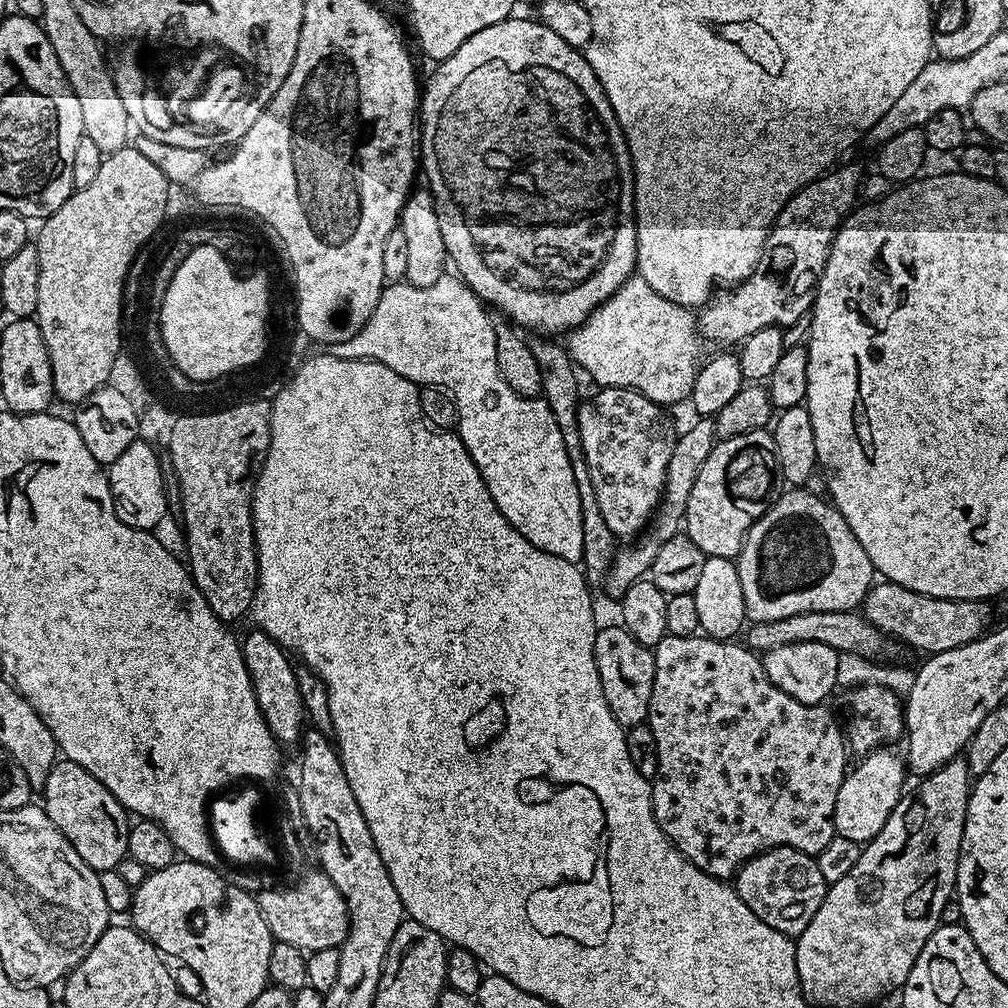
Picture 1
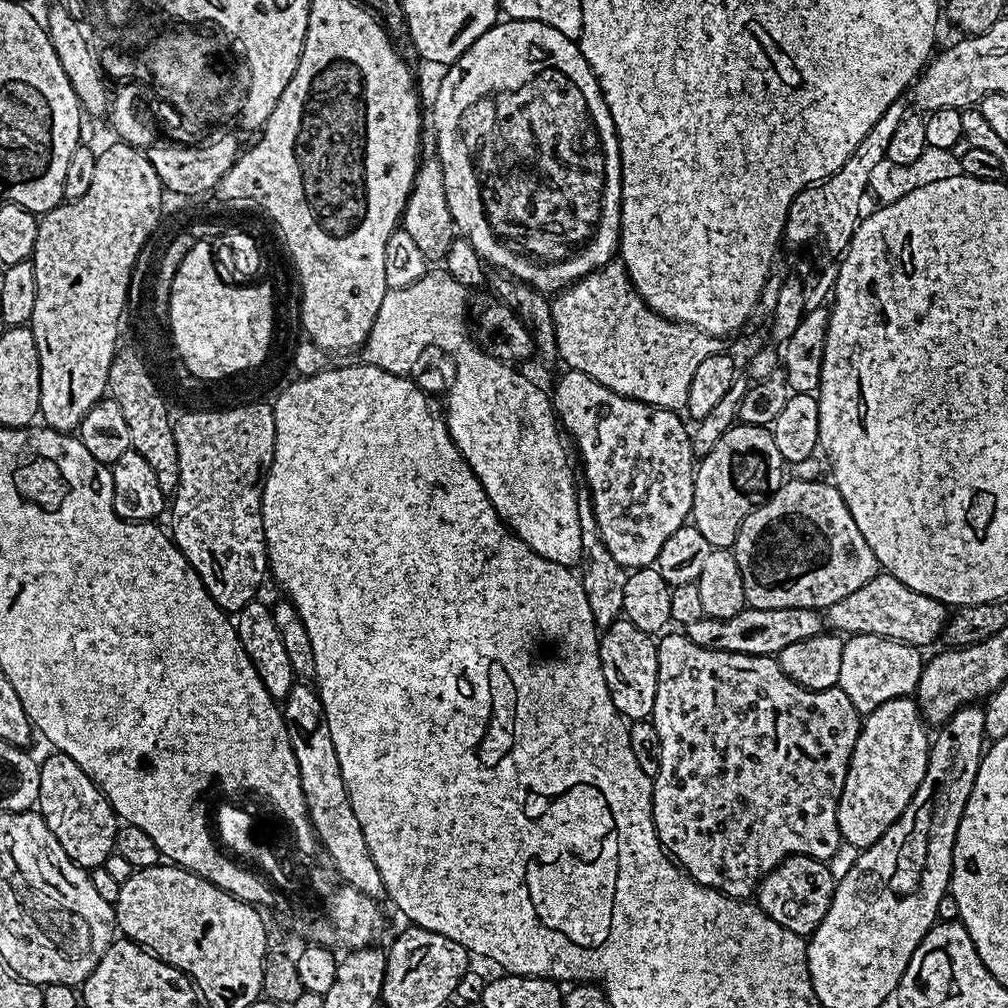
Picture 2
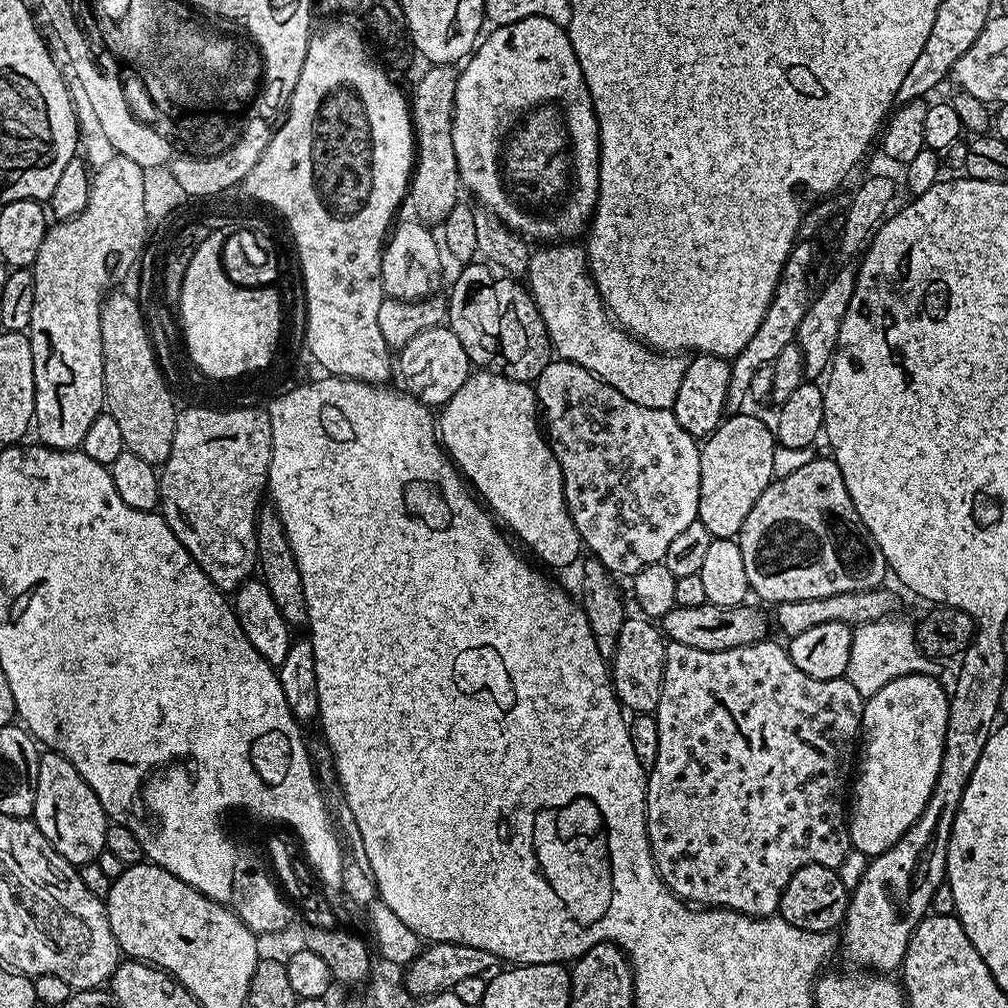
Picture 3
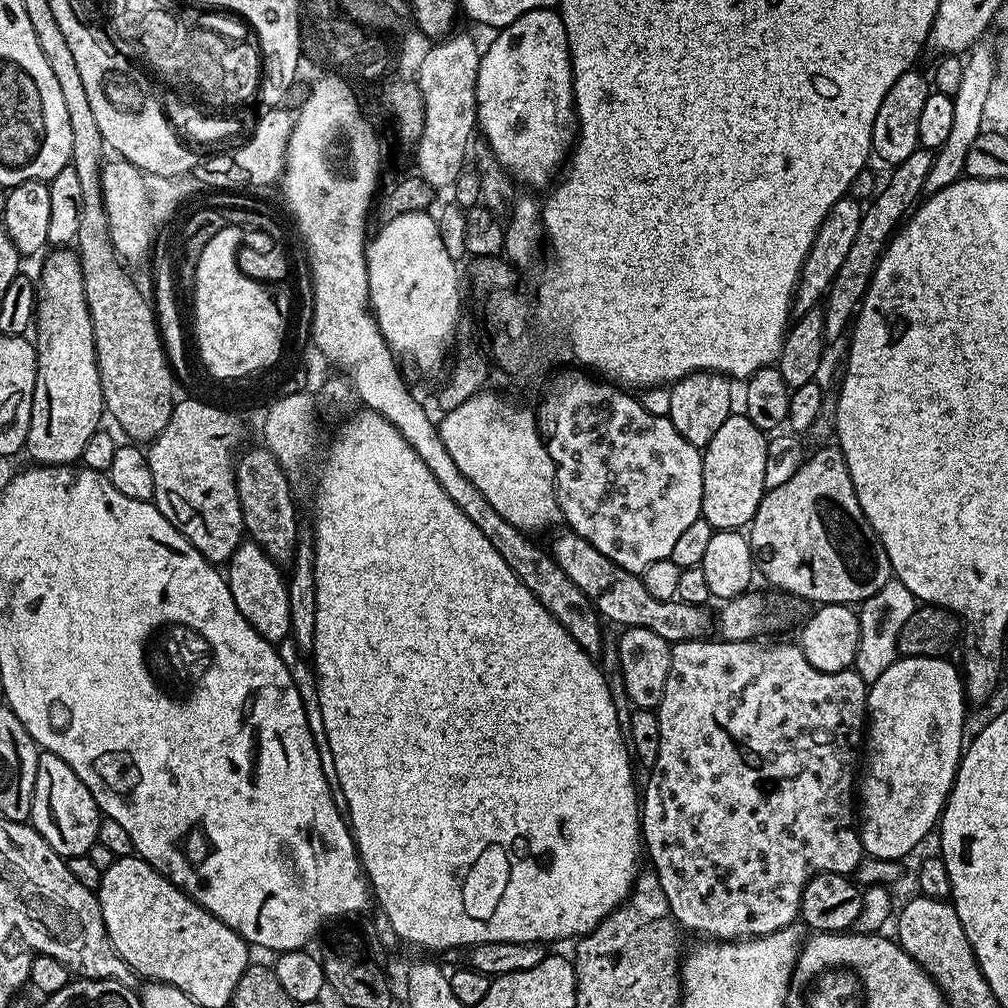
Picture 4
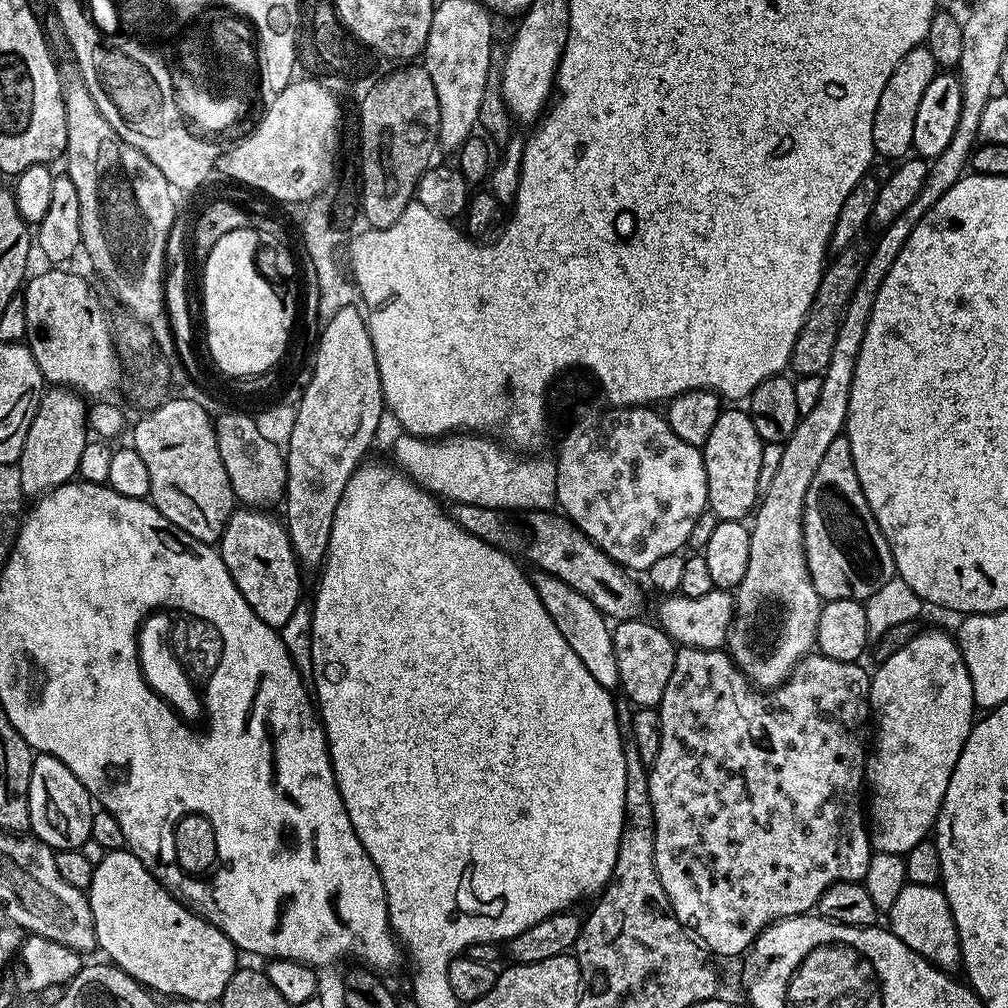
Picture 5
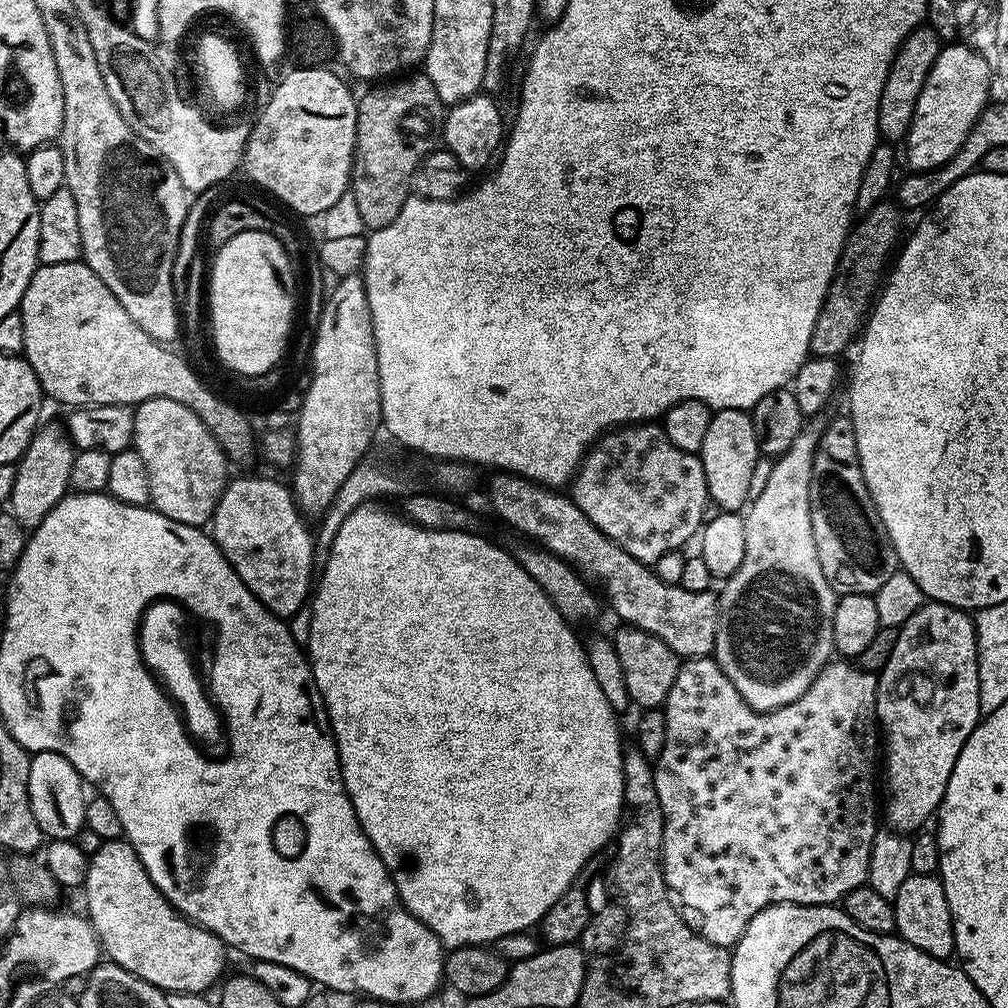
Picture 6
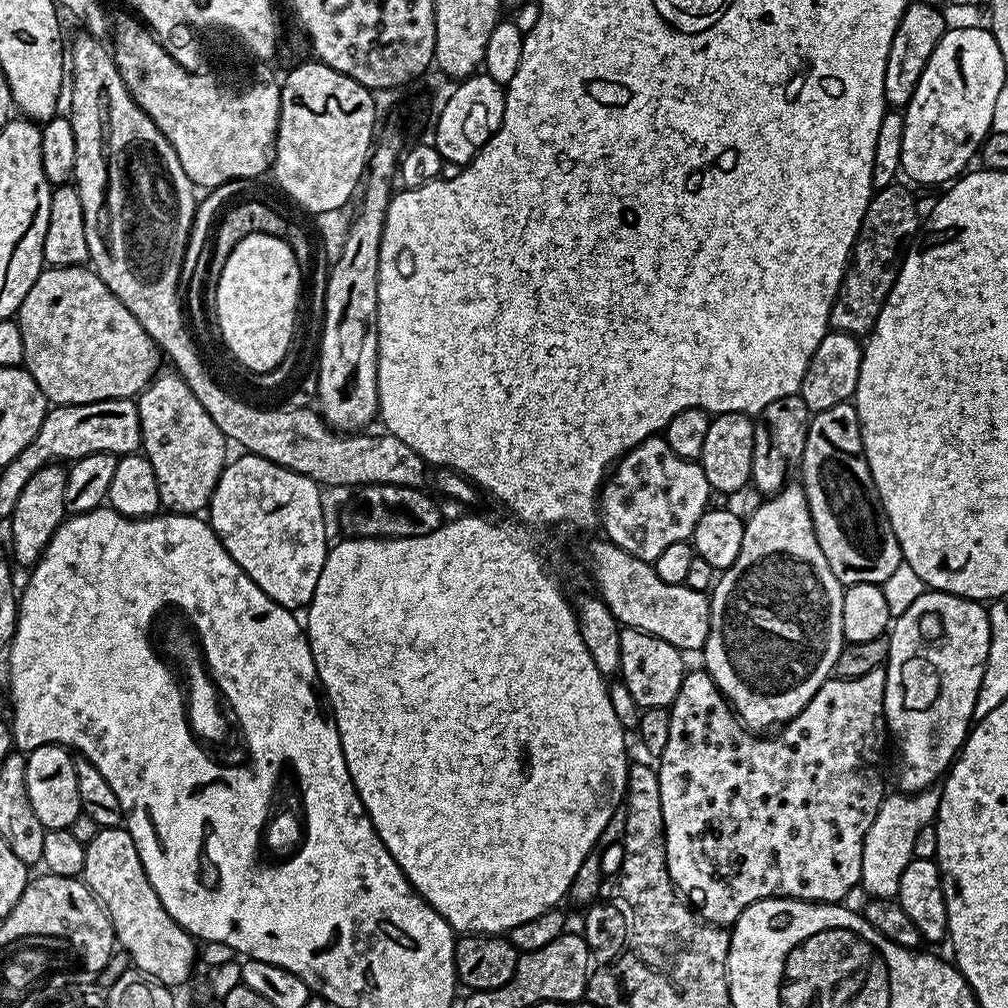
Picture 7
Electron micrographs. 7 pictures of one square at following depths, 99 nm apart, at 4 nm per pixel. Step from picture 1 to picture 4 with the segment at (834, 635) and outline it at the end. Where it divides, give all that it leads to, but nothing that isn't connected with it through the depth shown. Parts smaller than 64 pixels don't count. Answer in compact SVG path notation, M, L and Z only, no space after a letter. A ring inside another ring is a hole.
M563 530L552 540L550 545L550 553L554 562L562 568L563 573L575 586L581 588L582 593L586 594L586 598L590 600L598 613L605 621L613 620L614 623L620 624L624 628L645 628L646 630L654 630L654 634L658 634L662 638L666 638L669 644L677 644L683 640L703 640L709 635L708 627L713 627L714 616L707 611L709 610L703 604L687 604L681 600L659 600L654 598L654 594L650 594L650 590L646 590L643 579L637 573L630 570L622 570L622 566L618 566L618 562L610 562L610 558L606 558L606 554L601 554L599 550L594 550L594 546L590 546L590 542L586 542L586 538L582 538L578 533L571 530Z

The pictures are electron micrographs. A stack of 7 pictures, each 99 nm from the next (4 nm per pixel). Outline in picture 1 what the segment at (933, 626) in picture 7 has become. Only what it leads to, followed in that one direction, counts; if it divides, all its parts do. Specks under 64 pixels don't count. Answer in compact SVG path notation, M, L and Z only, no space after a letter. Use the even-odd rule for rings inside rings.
M885 746L867 753L861 759L864 761L845 775L838 790L838 802L834 802L836 835L850 838L854 843L863 846L876 837L882 826L886 826L886 818L890 818L894 806L905 795L906 760L901 753L899 756L898 753L891 752L892 750Z

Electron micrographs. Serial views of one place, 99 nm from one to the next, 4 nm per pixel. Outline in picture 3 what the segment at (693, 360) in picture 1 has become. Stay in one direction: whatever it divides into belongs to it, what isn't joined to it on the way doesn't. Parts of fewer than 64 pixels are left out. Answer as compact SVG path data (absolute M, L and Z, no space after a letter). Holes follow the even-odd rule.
M552 242L537 247L540 249L535 249L529 258L526 284L545 323L553 353L590 370L602 382L614 386L618 394L638 402L638 406L672 409L688 360L680 354L649 348L612 319L596 292L585 249L576 246L572 242Z

